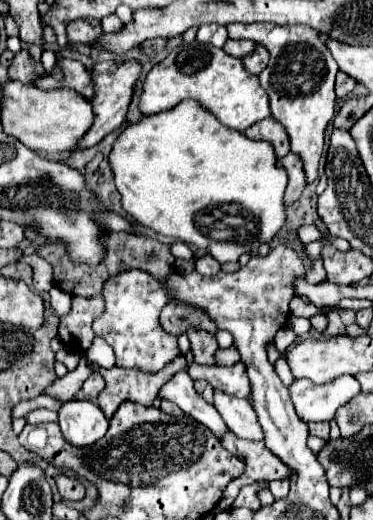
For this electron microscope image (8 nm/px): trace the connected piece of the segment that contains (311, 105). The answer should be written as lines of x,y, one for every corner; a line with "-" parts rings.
228,23
232,39
248,39
264,45
270,53
268,67
260,73
260,85
270,99
270,117
282,123
290,137
290,151
300,155
306,183
316,181
318,161
324,145
324,131
334,117
334,77
338,65
316,29
308,25
274,25
274,23

